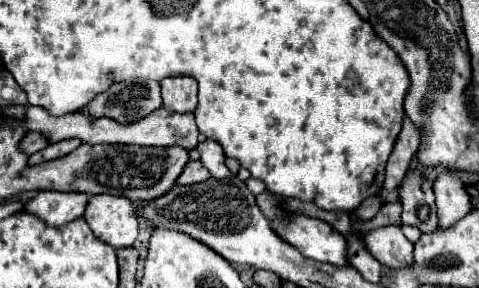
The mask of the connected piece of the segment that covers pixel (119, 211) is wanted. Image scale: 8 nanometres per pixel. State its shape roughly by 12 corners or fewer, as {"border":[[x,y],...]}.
{"border":[[91,196],[85,220],[101,242],[133,246],[135,206]]}

